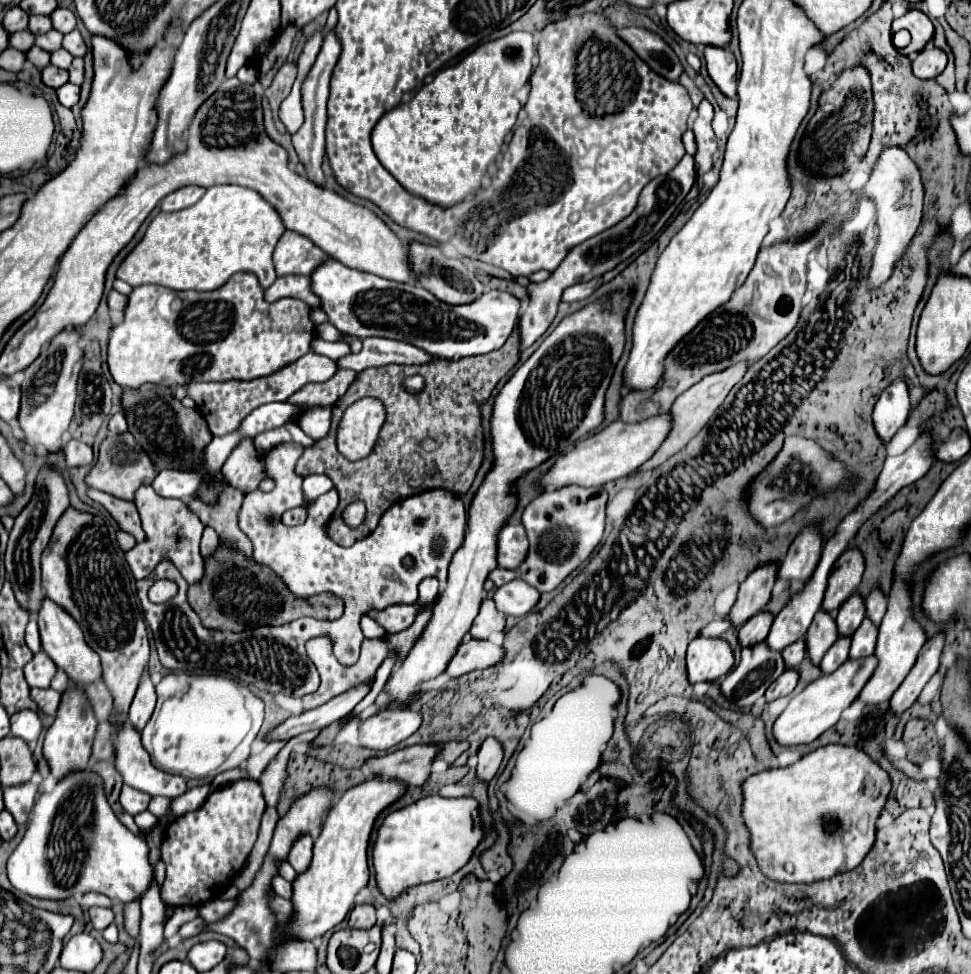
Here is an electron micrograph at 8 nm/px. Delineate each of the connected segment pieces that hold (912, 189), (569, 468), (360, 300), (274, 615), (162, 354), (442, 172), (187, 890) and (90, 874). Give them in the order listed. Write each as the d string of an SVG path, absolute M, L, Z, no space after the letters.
M896 146L884 148L872 168L870 174L870 186L868 186L868 198L876 202L876 218L878 218L878 246L874 252L874 266L868 276L870 286L880 286L886 282L892 274L894 262L902 256L910 240L914 238L920 218L922 218L922 182L920 182L920 170L910 160L910 156Z
M664 412L652 418L646 418L642 422L626 424L622 420L612 422L604 430L584 438L574 446L568 454L560 456L558 462L550 468L542 484L552 490L566 484L580 484L580 486L602 486L610 480L618 480L622 476L632 474L636 468L640 468L652 454L660 448L660 442L668 436L668 430L672 430L672 414Z
M328 258L310 274L312 292L320 298L328 322L354 338L392 338L420 346L428 354L448 360L488 354L504 346L520 318L520 300L508 292L488 290L472 304L448 306L422 286L400 284L344 266Z
M220 544L216 552L204 558L204 578L188 586L188 602L208 630L240 632L254 626L282 626L302 616L318 620L336 620L344 614L344 600L336 594L316 594L308 598L294 596L290 588L268 566L258 564L244 554L232 554Z
M238 272L224 286L212 292L174 292L160 286L134 288L128 294L124 320L110 330L106 362L114 382L122 388L138 388L146 382L178 386L190 382L254 380L296 362L310 350L312 338L314 324L310 320L310 308L302 300L282 298L268 304L256 276Z
M542 31L539 35L533 35L530 34L530 32L512 32L512 34L504 36L504 38L486 42L486 44L482 44L482 46L474 48L470 54L466 54L458 64L440 70L430 84L422 86L422 88L412 96L412 100L408 100L408 102L404 102L404 104L398 104L398 106L392 108L390 112L386 112L386 114L378 120L378 124L374 126L374 130L372 130L372 146L374 146L374 154L378 156L380 164L382 164L408 192L412 192L412 194L416 194L416 196L420 196L420 198L424 198L424 200L428 200L428 202L432 202L432 204L438 204L438 206L446 206L446 208L448 208L448 206L454 206L456 202L462 202L468 194L474 194L474 192L480 188L480 180L482 180L484 172L488 170L488 166L490 166L490 164L496 160L496 156L500 154L500 148L502 148L502 144L504 144L506 134L508 134L508 132L514 128L514 124L516 124L516 116L518 116L518 112L520 112L520 108L522 108L522 104L520 104L518 98L516 98L516 92L518 92L526 82L530 82L534 70L538 68L538 62L540 62L540 58L538 58L538 42L540 42L540 38L542 38Z
M248 778L248 780L236 780L230 786L216 790L214 794L210 794L210 798L204 802L204 806L178 818L176 822L172 822L166 828L166 834L162 840L162 860L166 862L166 880L160 890L162 902L172 904L172 906L186 906L186 904L198 906L200 902L208 902L208 900L220 896L222 888L228 886L230 878L234 878L240 872L240 868L244 866L244 862L256 842L264 808L266 808L266 802L264 802L260 784L256 780Z
M74 772L60 780L52 792L38 796L32 812L30 826L8 860L8 878L12 886L24 894L48 900L64 900L76 894L100 892L122 904L140 900L152 884L152 864L148 858L148 844L142 836L132 834L118 822L108 800L104 798L104 786L94 772Z

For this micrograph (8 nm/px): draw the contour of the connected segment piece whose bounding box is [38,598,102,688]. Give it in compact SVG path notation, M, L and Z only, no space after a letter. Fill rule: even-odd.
M44 600L40 614L38 614L38 626L40 626L40 636L42 636L42 648L44 652L52 658L52 662L62 668L70 682L78 688L84 688L88 684L94 684L96 680L102 678L102 666L100 666L100 656L86 644L84 634L78 626L78 622L64 612L58 604L54 604L52 600Z

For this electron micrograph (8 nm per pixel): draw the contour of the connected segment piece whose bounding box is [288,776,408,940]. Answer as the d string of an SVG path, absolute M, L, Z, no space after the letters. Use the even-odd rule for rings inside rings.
M370 776L368 780L346 790L338 798L338 802L328 812L322 832L314 844L314 858L310 868L304 874L298 874L298 878L292 884L294 886L292 904L296 908L296 914L292 920L288 920L288 928L292 930L294 936L302 940L312 940L332 930L346 918L346 914L354 906L356 894L370 880L366 852L374 822L382 814L382 810L400 800L406 794L406 790L408 786L400 780Z

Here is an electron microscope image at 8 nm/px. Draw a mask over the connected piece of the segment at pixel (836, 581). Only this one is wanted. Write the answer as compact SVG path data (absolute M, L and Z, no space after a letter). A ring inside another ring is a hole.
M850 546L834 564L830 578L828 578L828 588L826 596L822 602L822 608L832 612L840 608L840 604L856 592L860 580L864 574L864 556L856 546Z

